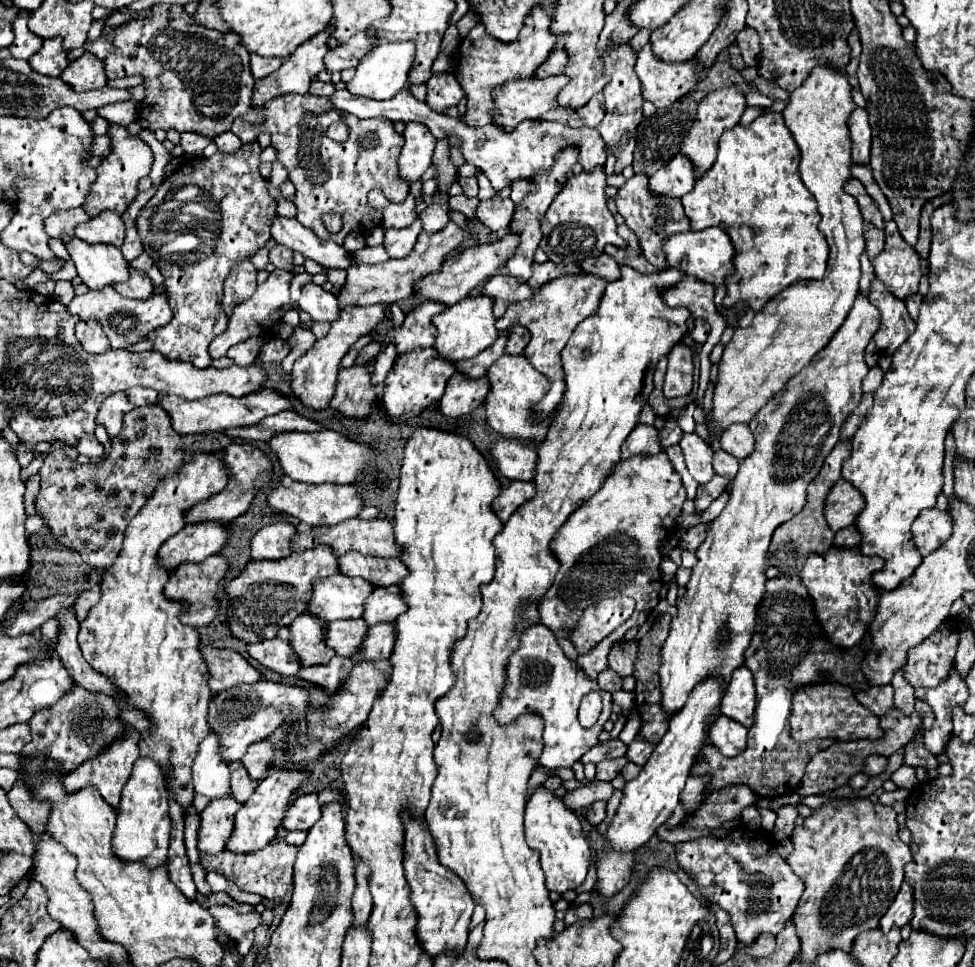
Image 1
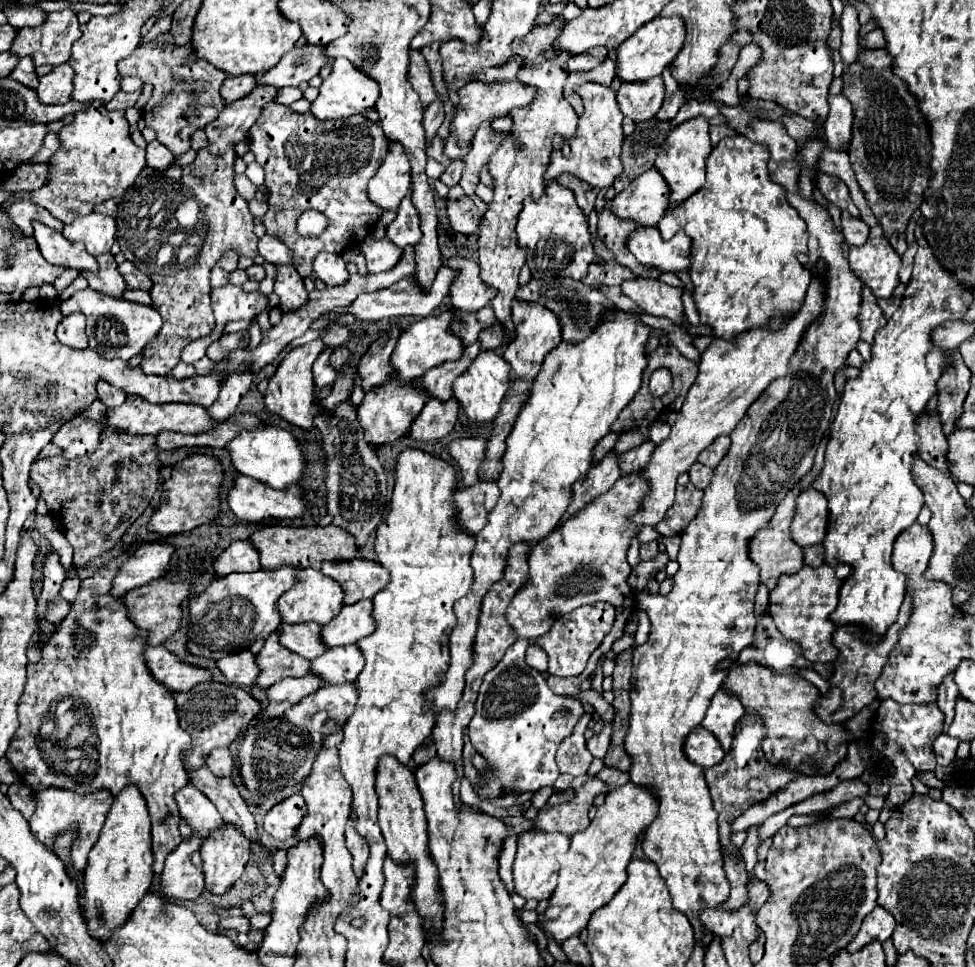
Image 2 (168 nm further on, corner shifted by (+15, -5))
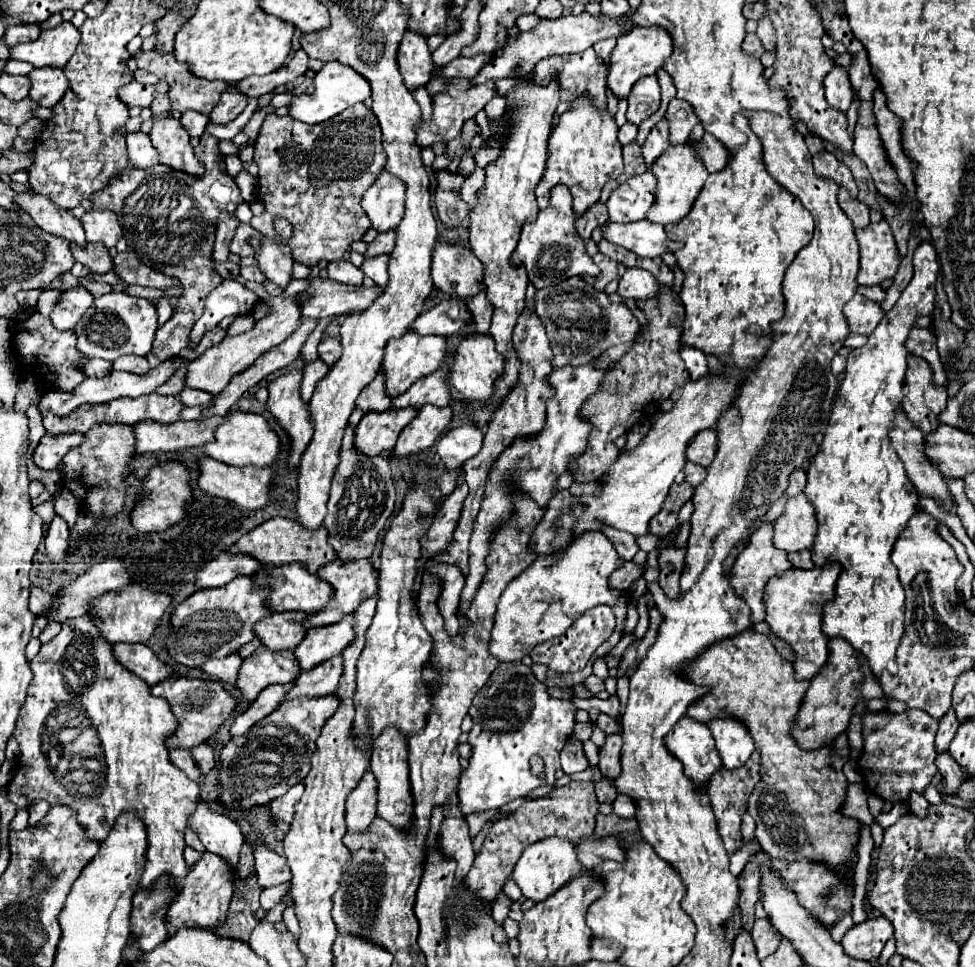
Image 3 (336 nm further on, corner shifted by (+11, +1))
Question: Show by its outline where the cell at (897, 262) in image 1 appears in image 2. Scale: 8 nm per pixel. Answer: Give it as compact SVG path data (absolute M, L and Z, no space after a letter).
M876 225L870 229L868 241L858 249L850 249L850 267L856 277L872 289L878 299L890 299L896 285L900 283L900 255L892 251L892 245L886 241L882 227Z

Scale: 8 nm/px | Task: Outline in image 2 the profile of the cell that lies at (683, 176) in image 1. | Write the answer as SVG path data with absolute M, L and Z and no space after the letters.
M652 167L614 197L612 211L618 217L630 217L640 225L654 227L670 205L668 195L664 177Z

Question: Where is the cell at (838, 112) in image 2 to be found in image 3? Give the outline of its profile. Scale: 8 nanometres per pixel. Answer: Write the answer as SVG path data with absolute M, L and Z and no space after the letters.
M832 67L828 77L824 79L824 89L826 89L826 101L840 111L848 111L852 103L852 89L848 81L848 71L844 67Z

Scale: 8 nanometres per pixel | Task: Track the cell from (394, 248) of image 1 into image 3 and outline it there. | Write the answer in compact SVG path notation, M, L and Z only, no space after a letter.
M380 255L380 257L374 257L374 259L366 259L360 269L376 285L384 287L388 283L388 271L386 271L386 267L388 267L388 255Z

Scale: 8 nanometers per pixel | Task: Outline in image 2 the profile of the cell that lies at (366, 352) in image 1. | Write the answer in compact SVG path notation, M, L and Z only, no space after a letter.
M338 347L338 349L332 353L332 357L330 357L330 365L338 371L338 369L342 369L344 365L348 365L350 359L352 359L352 351L350 351L348 347Z

